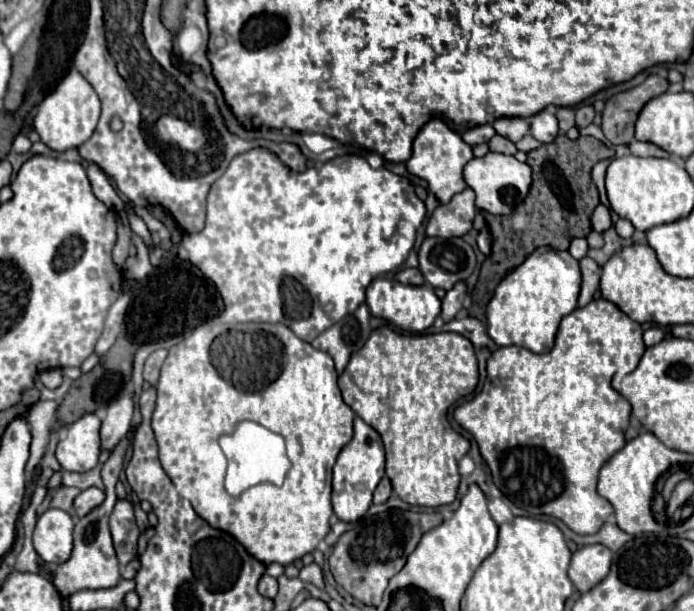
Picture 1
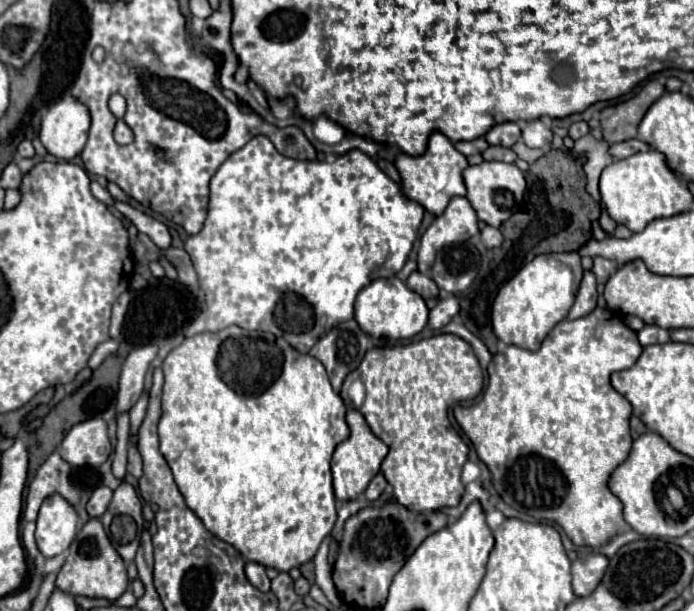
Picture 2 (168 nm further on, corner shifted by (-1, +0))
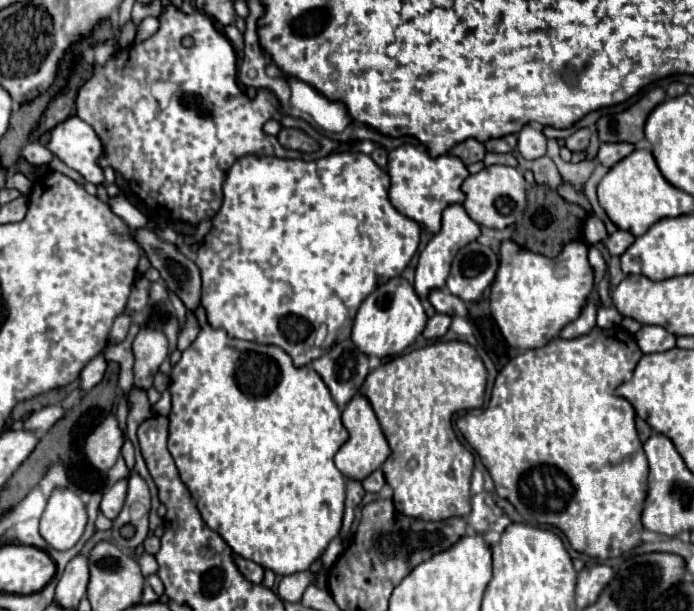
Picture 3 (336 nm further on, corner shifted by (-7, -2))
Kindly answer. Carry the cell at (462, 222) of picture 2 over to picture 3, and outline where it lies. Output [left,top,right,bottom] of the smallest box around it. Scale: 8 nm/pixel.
[414,205,480,299]

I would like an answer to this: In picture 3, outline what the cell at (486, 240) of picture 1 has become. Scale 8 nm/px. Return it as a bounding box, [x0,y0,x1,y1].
[490,240,594,349]

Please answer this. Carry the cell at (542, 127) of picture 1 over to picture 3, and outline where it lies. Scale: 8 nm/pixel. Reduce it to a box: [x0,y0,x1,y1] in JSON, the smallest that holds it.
[518,125,546,159]

